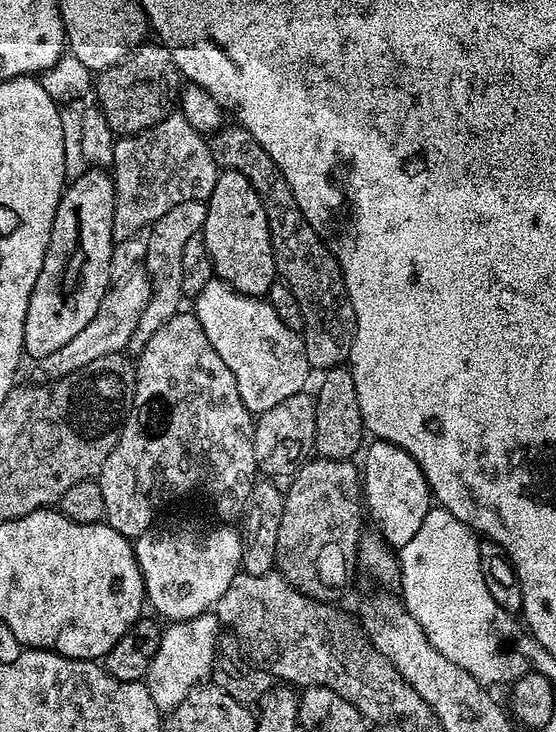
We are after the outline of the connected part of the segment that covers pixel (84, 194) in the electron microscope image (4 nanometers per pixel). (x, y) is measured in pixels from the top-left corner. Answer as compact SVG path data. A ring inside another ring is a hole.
M89 167L84 171L88 172L73 184L71 181L60 196L42 271L38 282L34 282L30 306L26 306L24 351L36 362L61 349L85 329L112 284L110 254L116 187L105 169Z

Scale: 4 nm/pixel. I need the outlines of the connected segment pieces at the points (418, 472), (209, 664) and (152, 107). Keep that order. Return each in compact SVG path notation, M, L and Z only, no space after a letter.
M374 440L367 445L365 454L361 484L369 519L371 516L377 526L375 529L389 547L399 550L414 538L422 526L423 519L433 505L434 497L417 460L401 447L385 440Z
M207 612L194 619L171 621L161 631L158 650L144 679L156 708L161 712L175 709L192 688L211 675L217 655L216 636L221 626L218 615Z
M145 42L126 60L110 66L105 72L99 73L94 80L95 103L106 114L106 122L110 122L110 130L117 137L133 136L142 130L150 130L158 126L167 116L177 111L182 91L182 77L174 66L174 58L170 50L166 50L159 42Z

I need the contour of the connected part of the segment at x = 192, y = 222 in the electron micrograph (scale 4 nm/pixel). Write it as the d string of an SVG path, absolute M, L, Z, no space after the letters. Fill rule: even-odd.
M191 200L190 202L178 202L162 218L158 218L156 223L151 225L148 232L148 253L142 265L143 271L147 273L152 283L152 293L145 310L138 318L138 324L134 327L133 334L130 335L127 351L132 354L139 354L154 338L154 330L162 330L170 318L174 318L177 312L181 311L180 300L185 299L182 290L182 249L186 247L186 241L194 234L202 231L206 222L208 206L205 201Z

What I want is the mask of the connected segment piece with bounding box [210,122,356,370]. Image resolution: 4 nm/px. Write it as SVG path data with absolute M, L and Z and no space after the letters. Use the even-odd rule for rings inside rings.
M239 123L230 124L211 133L212 157L221 169L229 168L238 170L238 174L246 174L262 198L279 279L288 284L290 290L294 290L302 306L302 335L309 369L327 370L347 365L356 337L356 319L340 264L324 237L313 230L302 214L292 188L274 158L270 158L270 154L266 154L266 150L262 150L262 146L258 146L256 139L245 128L241 128Z

